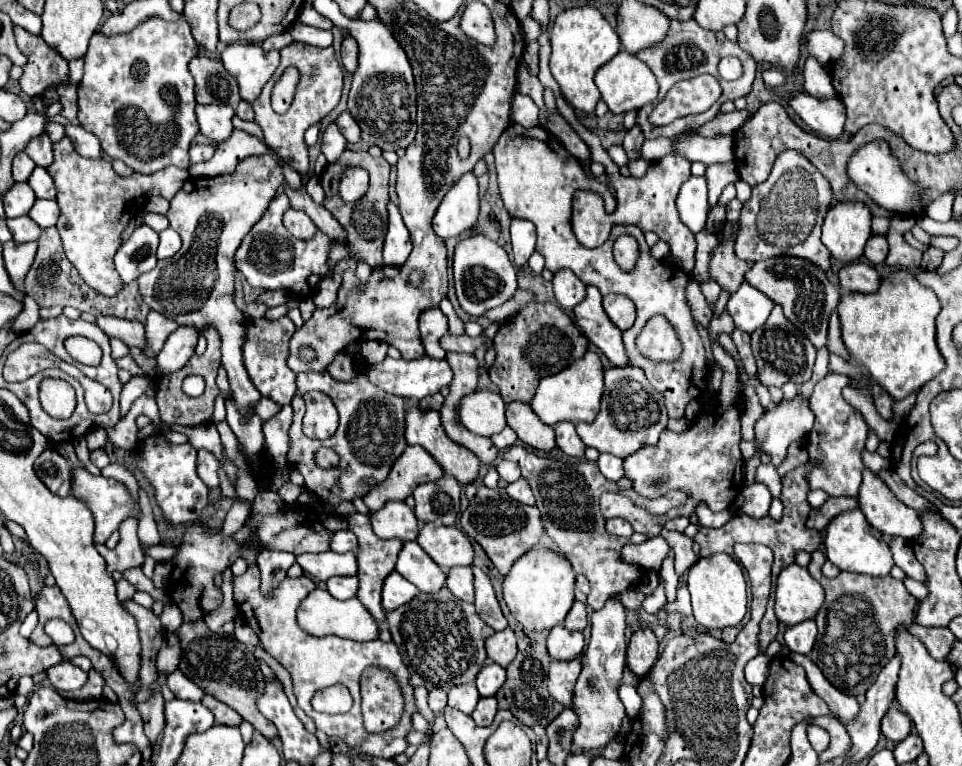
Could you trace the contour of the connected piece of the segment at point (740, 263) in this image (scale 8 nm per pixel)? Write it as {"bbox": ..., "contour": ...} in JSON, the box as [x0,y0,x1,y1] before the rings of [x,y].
{"bbox":[709,221,751,293],"contour":[[[735,221],[733,233],[727,239],[723,239],[723,235],[717,233],[719,245],[713,249],[711,261],[709,261],[709,277],[713,281],[717,281],[719,287],[727,293],[735,293],[735,289],[745,281],[747,269],[751,267],[747,261],[737,259],[733,255],[733,245],[739,235],[739,229],[741,229],[741,225],[739,225],[739,221]]]}

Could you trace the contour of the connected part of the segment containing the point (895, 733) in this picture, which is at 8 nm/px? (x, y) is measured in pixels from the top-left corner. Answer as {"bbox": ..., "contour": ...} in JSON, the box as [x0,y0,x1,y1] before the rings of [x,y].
{"bbox":[881,709,911,743],"contour":[[[889,709],[881,719],[881,733],[887,739],[899,743],[911,733],[911,719],[899,709]]]}

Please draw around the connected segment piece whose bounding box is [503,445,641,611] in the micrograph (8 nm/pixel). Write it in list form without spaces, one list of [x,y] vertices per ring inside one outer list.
[[[513,445],[503,453],[503,459],[517,461],[521,465],[523,479],[531,485],[533,495],[537,499],[535,507],[543,515],[543,525],[551,541],[557,549],[571,561],[575,573],[583,573],[591,583],[591,593],[587,595],[587,605],[597,611],[605,605],[607,597],[613,593],[621,593],[633,585],[637,585],[641,577],[639,567],[625,565],[619,559],[621,547],[629,541],[625,537],[609,535],[603,529],[603,519],[599,511],[599,497],[605,491],[617,493],[617,485],[603,479],[599,469],[591,461],[579,463],[563,463],[559,459],[539,457],[533,451],[527,451],[521,445]]]

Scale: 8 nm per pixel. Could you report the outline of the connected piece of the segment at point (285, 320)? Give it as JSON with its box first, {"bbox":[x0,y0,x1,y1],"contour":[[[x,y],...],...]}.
{"bbox":[243,317,295,405],"contour":[[[265,317],[261,319],[249,319],[245,323],[245,343],[243,343],[243,365],[257,387],[257,391],[263,397],[273,399],[277,405],[291,403],[295,395],[295,373],[287,367],[289,359],[289,341],[295,333],[295,325],[289,317],[281,317],[277,321],[269,321]]]}

